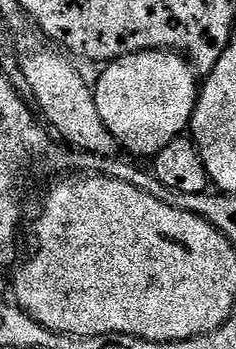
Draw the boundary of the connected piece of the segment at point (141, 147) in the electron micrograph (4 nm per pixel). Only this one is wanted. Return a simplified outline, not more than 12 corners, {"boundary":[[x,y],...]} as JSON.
{"boundary":[[173,49],[101,68],[100,120],[153,157],[189,128],[200,79]]}

